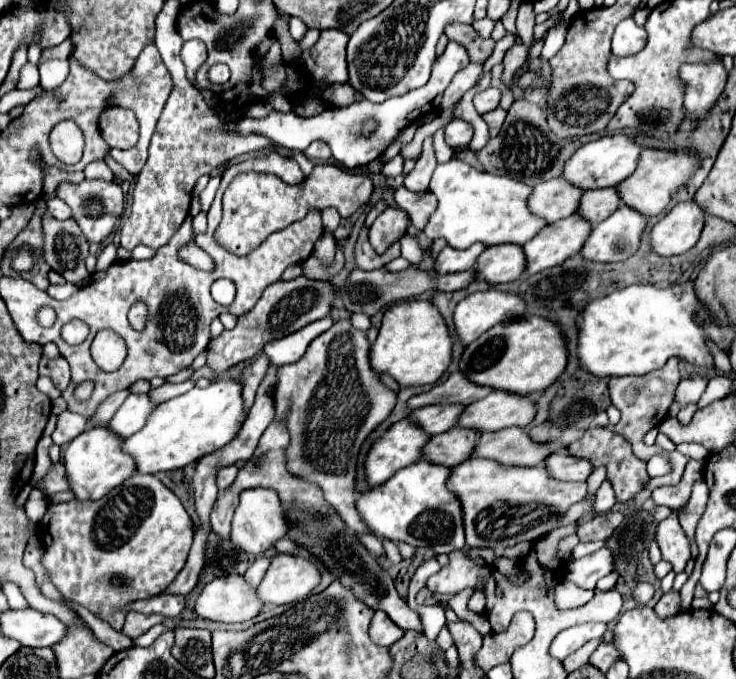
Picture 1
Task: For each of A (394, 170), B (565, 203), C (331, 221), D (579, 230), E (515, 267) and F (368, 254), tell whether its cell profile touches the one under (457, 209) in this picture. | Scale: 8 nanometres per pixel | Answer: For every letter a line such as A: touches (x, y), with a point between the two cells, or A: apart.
A: apart
B: touches (533, 212)
C: apart
D: touches (536, 234)
E: touches (505, 243)
F: apart

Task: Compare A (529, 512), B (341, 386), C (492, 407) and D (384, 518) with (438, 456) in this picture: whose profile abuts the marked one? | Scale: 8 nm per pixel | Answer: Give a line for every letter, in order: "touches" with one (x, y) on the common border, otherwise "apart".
A: touches (464, 460)
B: apart
C: touches (468, 428)
D: touches (435, 463)

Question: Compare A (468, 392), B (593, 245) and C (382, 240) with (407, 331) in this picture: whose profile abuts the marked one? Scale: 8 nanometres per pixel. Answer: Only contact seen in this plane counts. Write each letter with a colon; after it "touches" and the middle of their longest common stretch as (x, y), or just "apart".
A: touches (439, 381)
B: apart
C: apart

